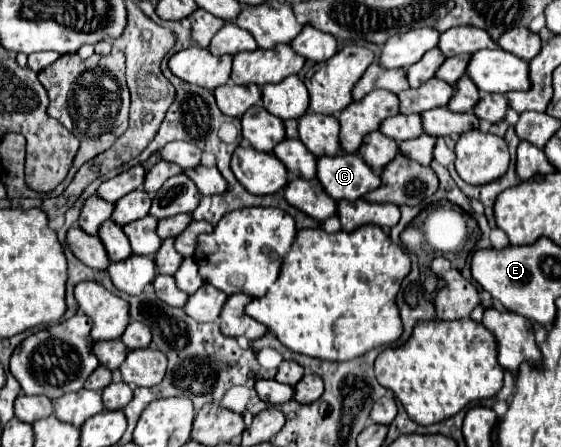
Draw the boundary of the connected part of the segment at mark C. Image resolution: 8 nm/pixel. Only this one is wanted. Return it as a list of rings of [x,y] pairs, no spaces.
[[[344,152],[338,156],[320,156],[316,176],[334,200],[358,200],[380,186],[380,176],[358,156]]]

